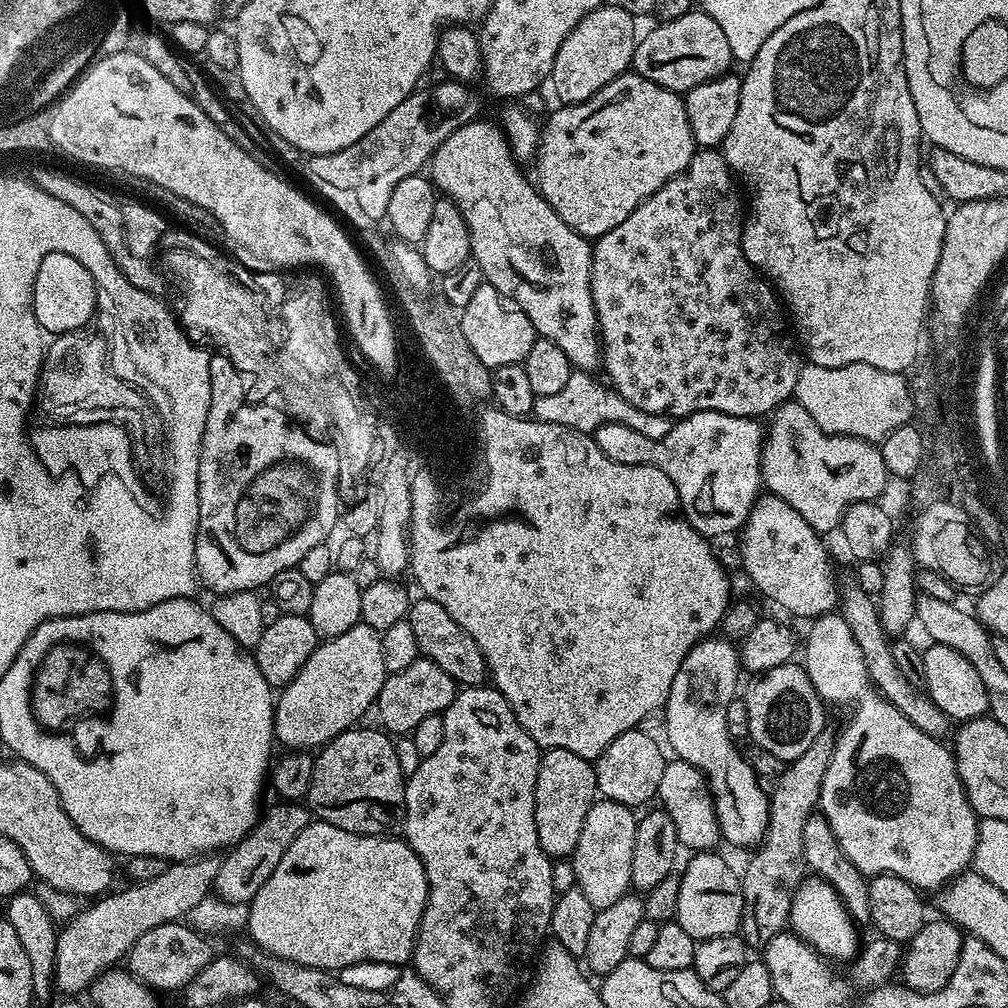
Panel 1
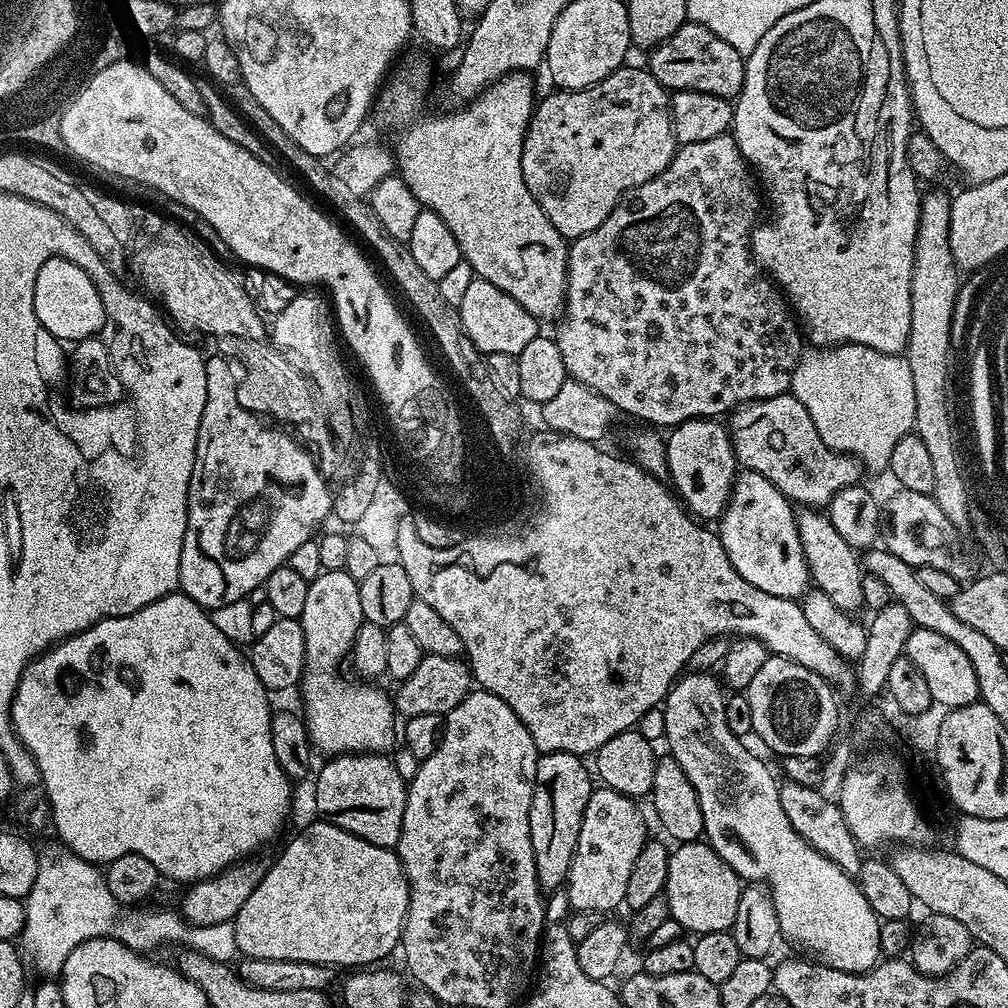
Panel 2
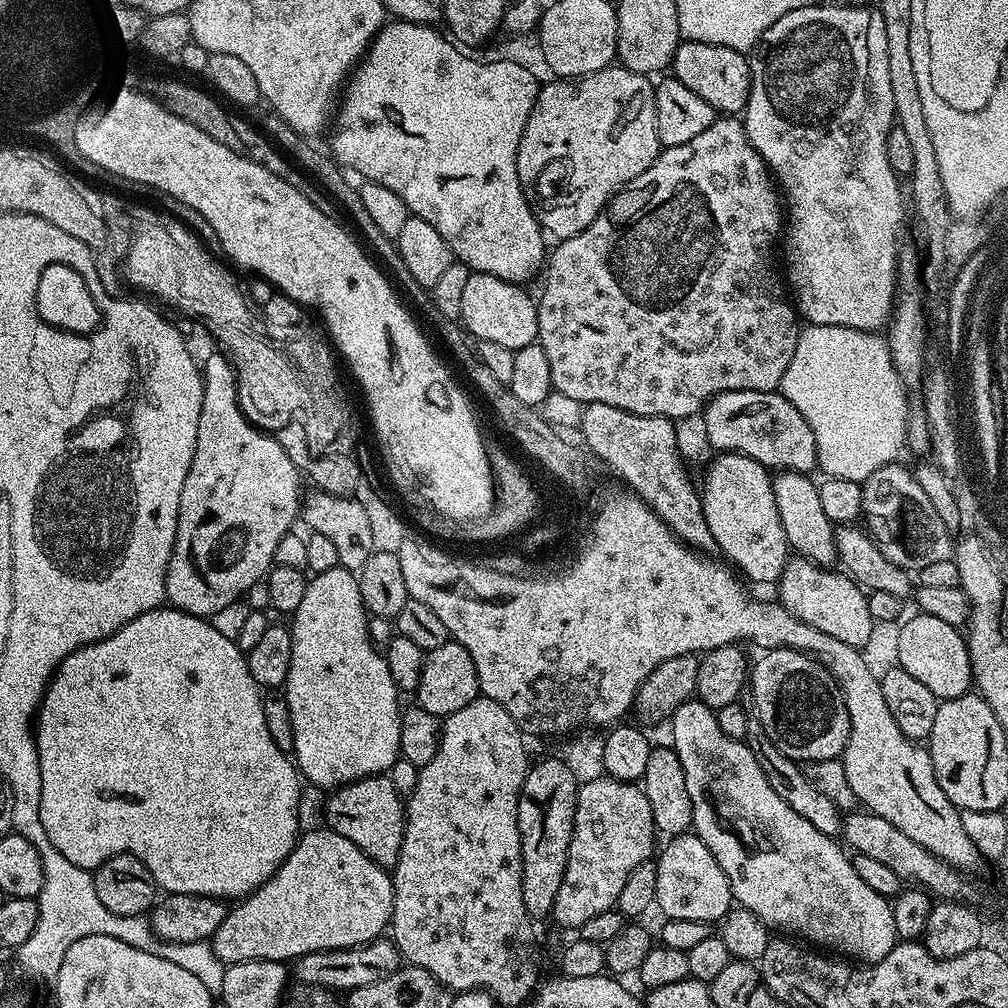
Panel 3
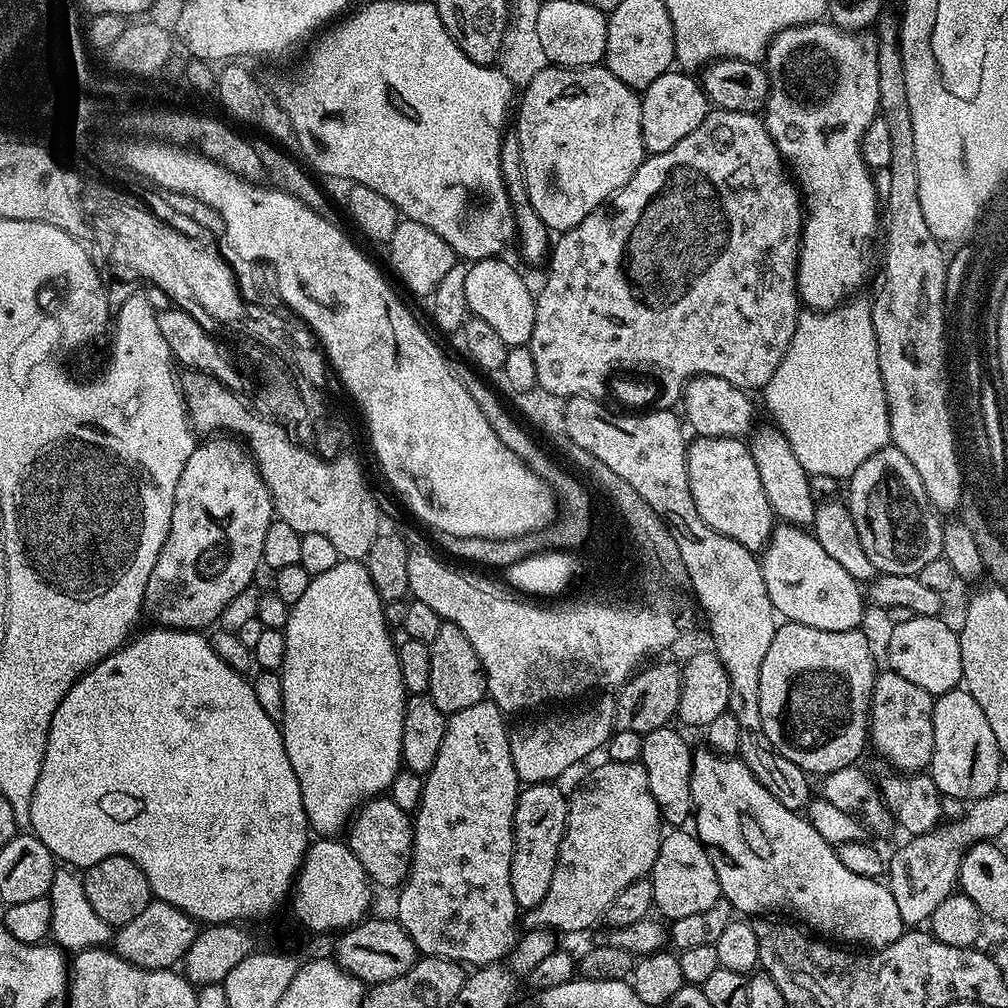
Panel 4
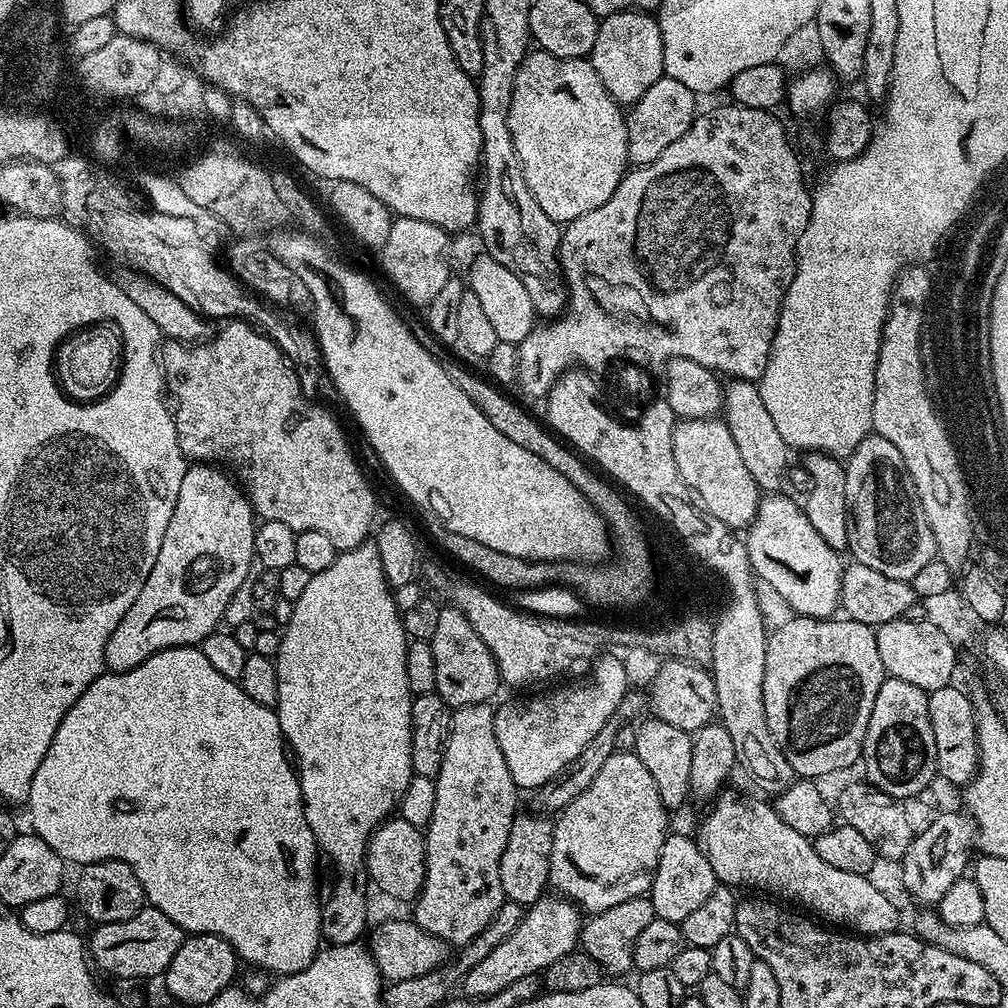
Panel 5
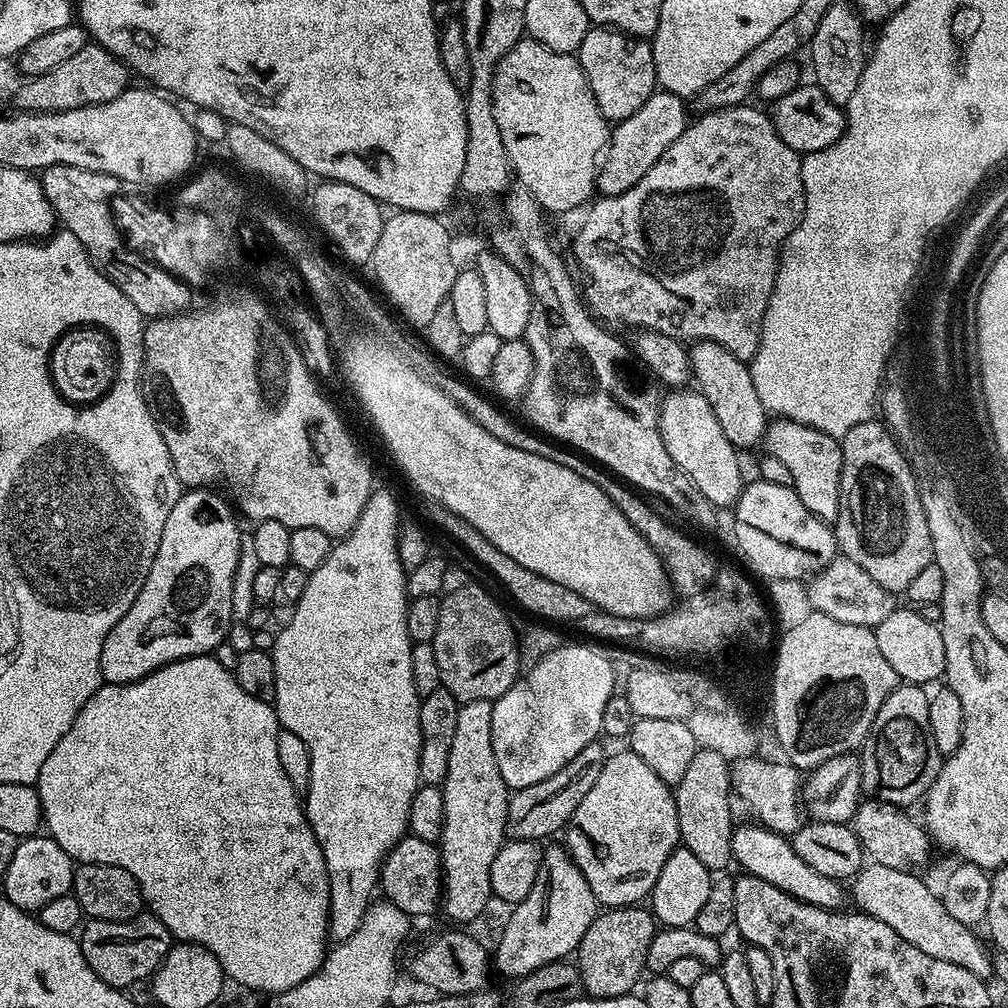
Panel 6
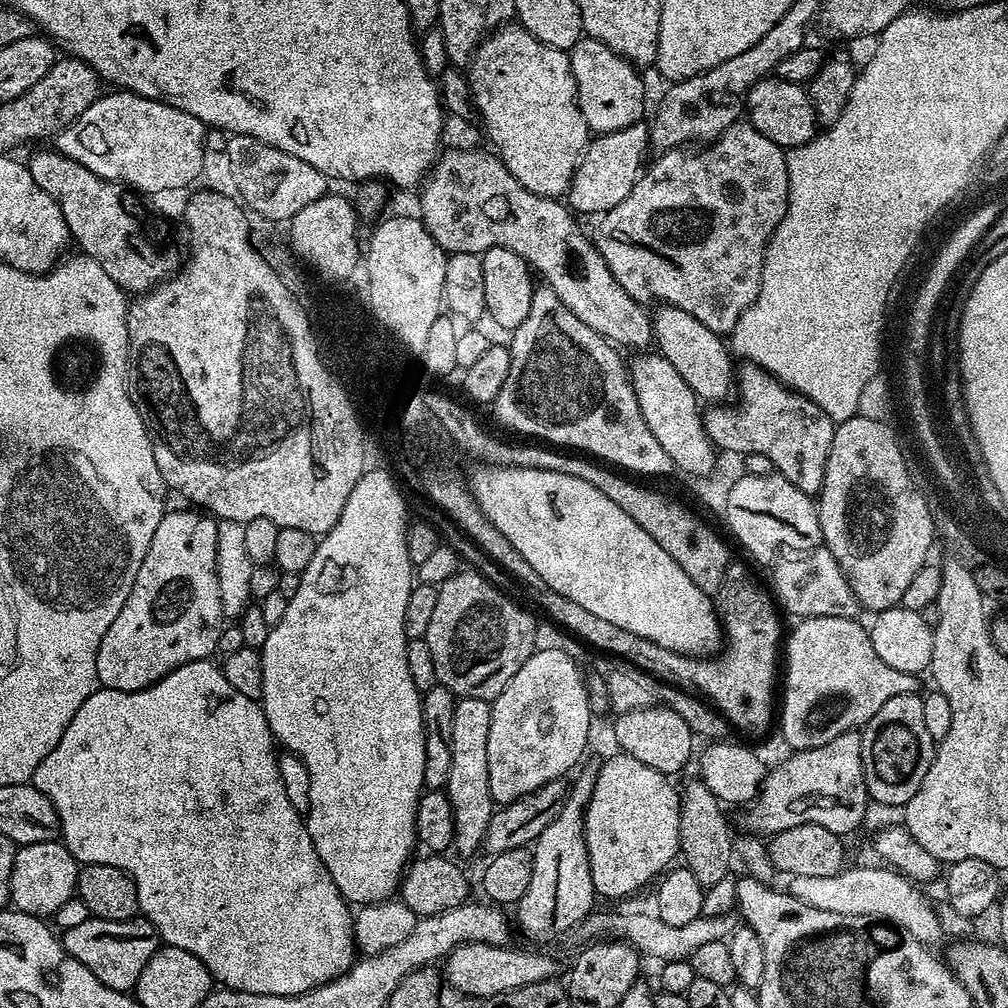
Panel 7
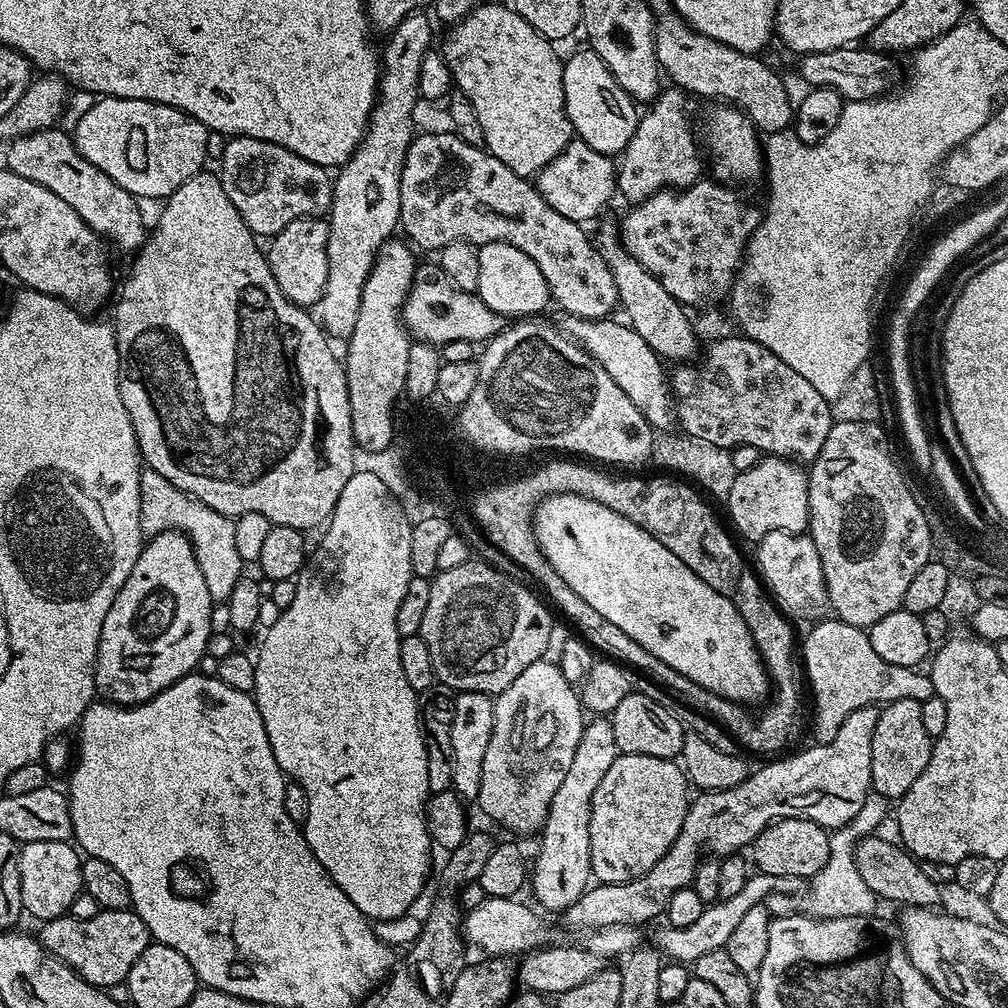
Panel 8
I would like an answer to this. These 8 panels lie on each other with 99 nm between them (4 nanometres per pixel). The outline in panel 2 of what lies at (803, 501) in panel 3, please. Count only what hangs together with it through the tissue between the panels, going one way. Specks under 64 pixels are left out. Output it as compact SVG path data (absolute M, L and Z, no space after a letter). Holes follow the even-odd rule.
M797 511L796 525L811 583L843 612L856 614L856 611L861 611L864 608L862 578L865 573L862 571L862 560L857 549L851 548L838 535L838 530L834 530L834 526L823 511Z

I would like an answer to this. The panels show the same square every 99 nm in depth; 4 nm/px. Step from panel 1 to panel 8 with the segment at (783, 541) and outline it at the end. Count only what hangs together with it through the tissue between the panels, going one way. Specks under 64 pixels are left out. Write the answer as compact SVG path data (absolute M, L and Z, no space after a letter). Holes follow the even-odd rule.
M565 315L563 319L564 335L589 352L596 364L602 366L602 370L606 370L606 374L610 374L610 378L614 378L614 382L622 386L622 390L626 390L626 398L630 398L630 402L638 406L638 410L647 417L653 429L671 429L674 424L674 397L669 373L666 368L664 372L665 365L661 357L657 356L654 350L650 350L650 346L646 346L646 341L632 329L631 324L619 324L616 318L587 320Z

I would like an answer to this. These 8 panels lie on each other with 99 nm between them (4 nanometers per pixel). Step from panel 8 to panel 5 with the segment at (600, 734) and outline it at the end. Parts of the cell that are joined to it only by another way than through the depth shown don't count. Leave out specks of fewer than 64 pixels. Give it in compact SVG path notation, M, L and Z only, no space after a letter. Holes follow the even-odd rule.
M545 894L539 900L525 911L521 924L517 926L512 934L506 938L500 945L495 946L478 966L474 966L469 973L465 974L462 981L463 995L473 1000L481 1000L487 996L498 994L498 990L506 990L506 986L510 986L510 982L516 981L518 978L526 978L527 976L535 976L543 973L544 969L550 967L554 962L558 962L558 958L562 958L566 954L577 951L580 943L580 930L582 927L582 912L570 900L564 899L559 894Z

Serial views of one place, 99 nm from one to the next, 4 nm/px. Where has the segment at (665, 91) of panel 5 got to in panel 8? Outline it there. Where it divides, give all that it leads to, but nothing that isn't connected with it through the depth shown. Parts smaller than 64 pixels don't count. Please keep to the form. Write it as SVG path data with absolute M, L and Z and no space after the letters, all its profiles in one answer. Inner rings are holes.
M573 138L568 145L546 167L537 172L534 183L538 194L546 202L546 206L558 210L562 218L570 218L574 223L583 225L584 220L592 220L617 195L617 165L613 157L598 154L598 150L590 150L586 142Z

